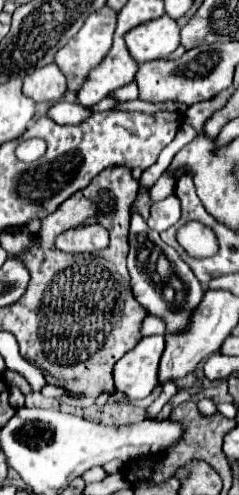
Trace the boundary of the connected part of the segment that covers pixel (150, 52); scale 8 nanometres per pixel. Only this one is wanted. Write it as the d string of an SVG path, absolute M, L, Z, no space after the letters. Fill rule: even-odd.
M170 16L138 24L134 30L124 34L128 52L136 62L148 62L166 58L180 46L180 28Z

